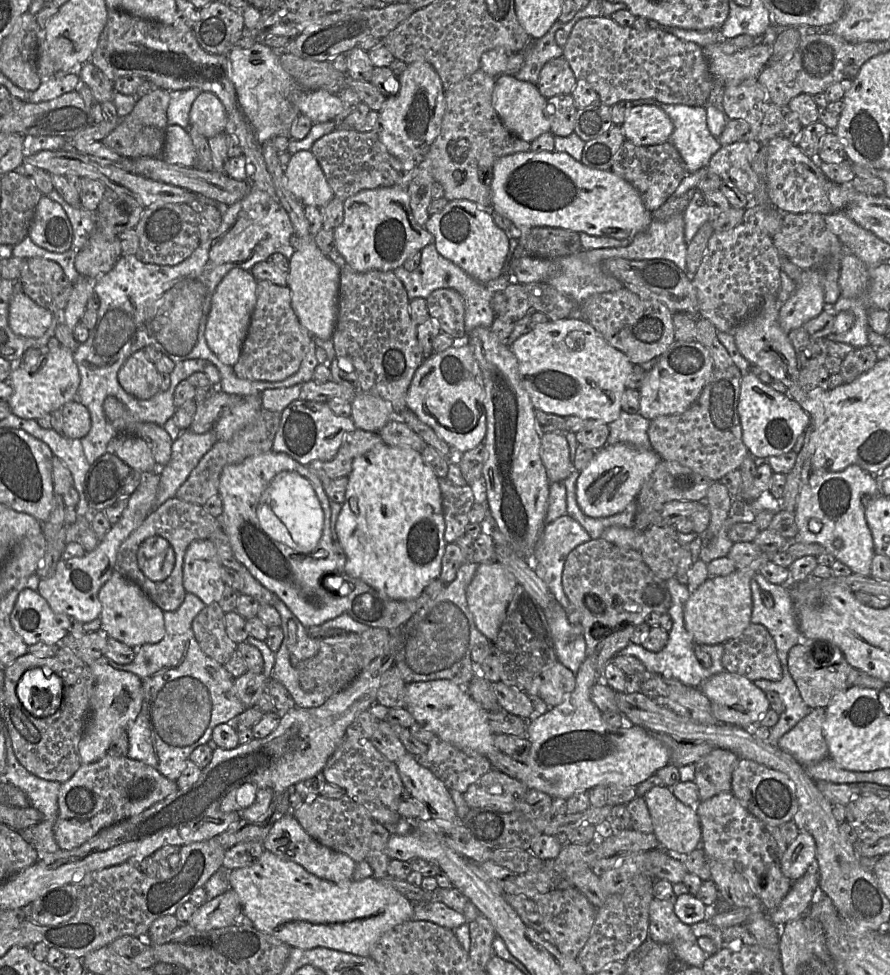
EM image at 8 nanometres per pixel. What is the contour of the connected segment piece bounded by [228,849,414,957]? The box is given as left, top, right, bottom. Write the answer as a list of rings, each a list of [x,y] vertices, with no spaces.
[[[265,849],[251,866],[228,871],[228,882],[240,900],[243,913],[253,926],[293,948],[325,947],[362,957],[370,956],[371,945],[394,926],[413,920],[414,903],[390,884],[374,876],[360,881],[331,882],[309,873],[296,862],[282,859]]]

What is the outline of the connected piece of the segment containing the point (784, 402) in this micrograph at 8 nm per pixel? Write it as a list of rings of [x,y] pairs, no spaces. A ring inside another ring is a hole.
[[[748,371],[740,384],[738,414],[742,441],[751,456],[768,458],[793,450],[798,437],[810,424],[809,415],[789,395],[779,393]]]

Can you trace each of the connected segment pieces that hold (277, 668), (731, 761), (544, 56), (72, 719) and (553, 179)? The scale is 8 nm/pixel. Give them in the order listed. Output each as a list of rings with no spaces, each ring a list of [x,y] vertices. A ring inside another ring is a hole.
[[[274,596],[273,607],[279,612],[281,618],[281,628],[283,631],[283,642],[279,650],[275,653],[275,664],[271,673],[271,679],[274,679],[285,686],[298,708],[315,708],[324,704],[331,696],[326,696],[320,692],[306,692],[299,684],[298,671],[296,666],[309,658],[312,658],[319,651],[320,640],[309,637],[307,628],[298,620],[298,618],[288,609],[288,607],[276,596]]]
[[[714,748],[695,764],[695,780],[700,801],[715,795],[732,792],[732,774],[739,761],[737,754]]]
[[[556,21],[543,37],[533,40],[526,49],[517,52],[524,55],[522,68],[513,75],[517,80],[537,85],[542,67],[548,61],[563,56],[563,48],[557,44],[555,34],[564,24]]]
[[[59,647],[51,657],[39,657],[27,652],[3,668],[3,671],[5,718],[17,760],[31,774],[41,779],[59,783],[68,781],[82,765],[78,748],[90,713],[93,687],[93,675],[89,667],[69,649]],[[36,667],[50,670],[63,684],[63,698],[59,709],[41,718],[29,713],[17,696],[18,681],[25,671]]]
[[[519,152],[511,155],[506,155],[499,158],[493,165],[491,182],[490,182],[490,191],[491,191],[491,202],[492,208],[491,212],[498,212],[499,214],[507,217],[513,225],[520,232],[526,232],[534,227],[556,227],[571,230],[577,233],[586,233],[592,236],[606,236],[612,237],[619,240],[629,239],[630,242],[632,238],[639,232],[644,231],[652,221],[651,212],[648,211],[642,201],[642,198],[639,192],[626,180],[619,177],[610,170],[598,170],[594,168],[587,167],[582,164],[580,161],[575,160],[569,154],[565,152]]]

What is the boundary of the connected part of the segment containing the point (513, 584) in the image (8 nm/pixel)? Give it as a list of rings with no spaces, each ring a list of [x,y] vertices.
[[[498,561],[478,564],[475,574],[466,589],[466,599],[477,629],[491,642],[497,638],[505,619],[509,602],[518,585],[515,576]]]

